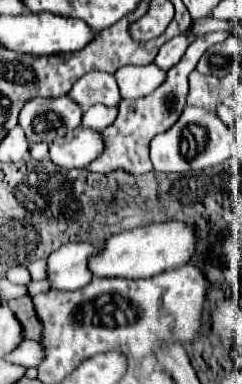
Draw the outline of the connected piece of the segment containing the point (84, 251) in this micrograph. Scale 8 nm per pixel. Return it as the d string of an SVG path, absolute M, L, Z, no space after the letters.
M67 243L49 255L47 277L53 289L81 289L91 283L89 257L101 249L101 243Z

